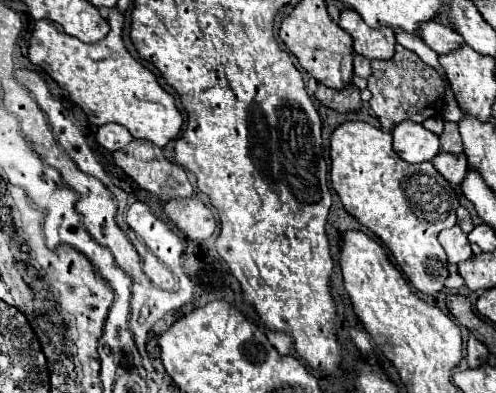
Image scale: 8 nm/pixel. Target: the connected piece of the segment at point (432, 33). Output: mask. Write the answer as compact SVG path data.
M433 20L421 24L419 28L419 38L429 46L433 48L437 54L447 54L451 50L455 50L459 44L463 44L463 38L453 30L453 28L447 28L443 24L437 24Z

